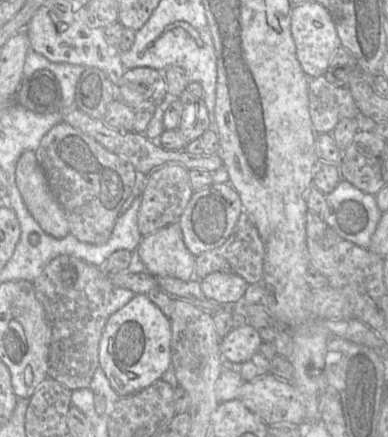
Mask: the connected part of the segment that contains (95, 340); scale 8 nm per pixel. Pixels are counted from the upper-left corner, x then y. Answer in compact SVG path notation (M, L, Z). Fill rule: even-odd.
M60 255L33 281L36 296L51 326L48 356L49 378L70 390L89 386L99 365L99 343L109 315L111 292L115 288L103 267L84 260Z

